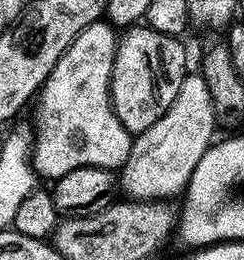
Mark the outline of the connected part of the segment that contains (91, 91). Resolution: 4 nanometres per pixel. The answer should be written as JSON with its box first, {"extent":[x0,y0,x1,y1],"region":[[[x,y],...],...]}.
{"extent":[31,22,134,181],"region":[[[108,22],[87,25],[59,57],[35,99],[37,127],[31,148],[33,170],[55,181],[71,169],[120,169],[131,153],[134,136],[119,121],[109,96],[109,78],[117,52],[118,32]]]}

